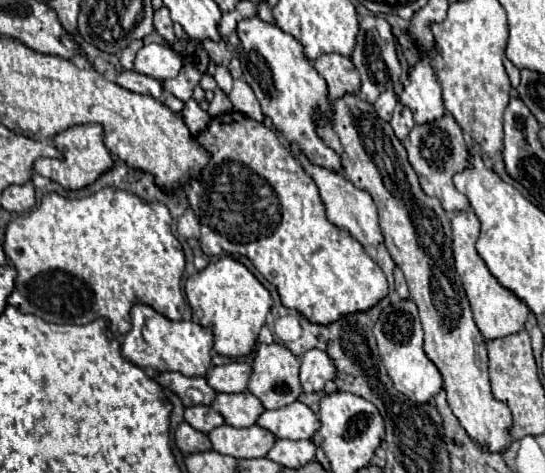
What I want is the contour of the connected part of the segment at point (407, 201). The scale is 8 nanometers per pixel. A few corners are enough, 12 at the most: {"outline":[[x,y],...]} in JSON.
{"outline":[[357,94],[313,112],[371,194],[471,440],[503,452],[485,338],[453,268],[449,218],[389,122]]}

